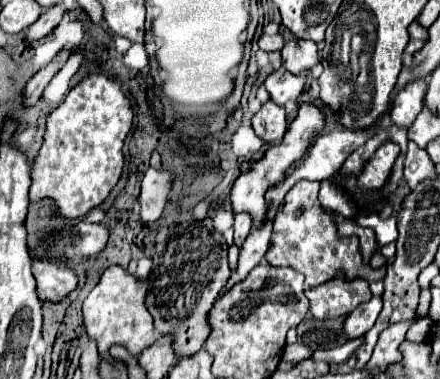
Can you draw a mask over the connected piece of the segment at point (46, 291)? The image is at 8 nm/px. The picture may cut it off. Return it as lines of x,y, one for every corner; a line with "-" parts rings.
33,259
33,275
41,301
59,301
77,285
77,277
69,267
61,267
47,259

